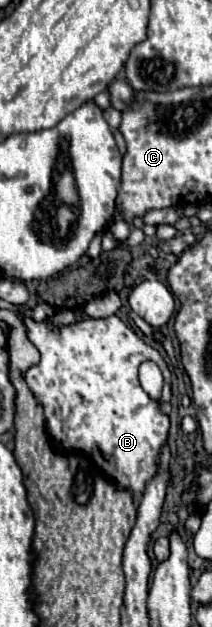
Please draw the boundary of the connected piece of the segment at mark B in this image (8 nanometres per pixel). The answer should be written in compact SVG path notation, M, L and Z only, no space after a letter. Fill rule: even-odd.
M116 315L104 317L104 319L80 319L72 325L52 325L50 319L34 321L24 319L28 339L36 349L40 351L38 365L30 367L24 375L30 391L44 407L44 429L52 441L52 445L60 453L72 453L82 451L90 455L90 459L96 463L96 467L102 471L102 475L112 481L118 489L130 491L134 499L138 499L146 483L156 475L158 471L158 459L160 449L166 445L168 431L170 431L170 417L160 413L158 401L152 401L146 391L138 383L138 367L142 361L152 359L164 373L164 389L160 401L170 401L172 397L172 385L170 385L170 371L162 355L146 345L126 323L122 323Z

